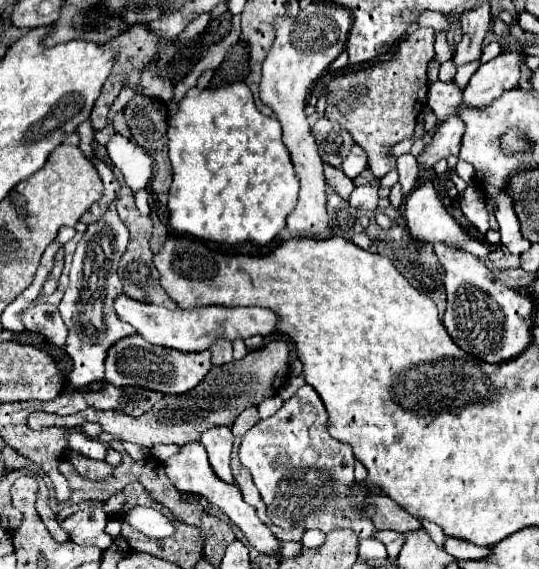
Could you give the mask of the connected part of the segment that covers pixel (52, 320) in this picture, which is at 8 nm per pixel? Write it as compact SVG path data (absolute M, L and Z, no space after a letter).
M38 297L34 301L34 307L22 313L22 321L24 327L28 331L36 331L42 333L44 337L48 337L50 341L54 341L54 345L58 349L66 347L66 337L68 337L68 329L58 313L58 307L46 303L42 297Z

